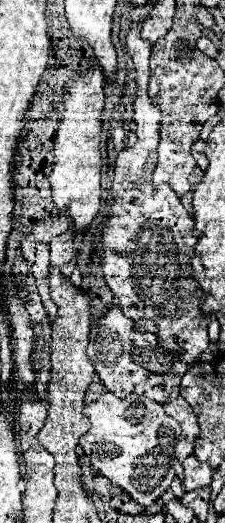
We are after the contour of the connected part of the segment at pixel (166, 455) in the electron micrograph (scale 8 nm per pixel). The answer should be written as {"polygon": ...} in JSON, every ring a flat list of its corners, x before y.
{"polygon":[[112,392,102,394,96,402,84,408,90,420,90,430,80,438,80,446,90,456,92,466,112,484,128,492,138,504,150,506,172,484,172,450,180,438,180,424,164,412,164,408,146,396,124,400]]}

